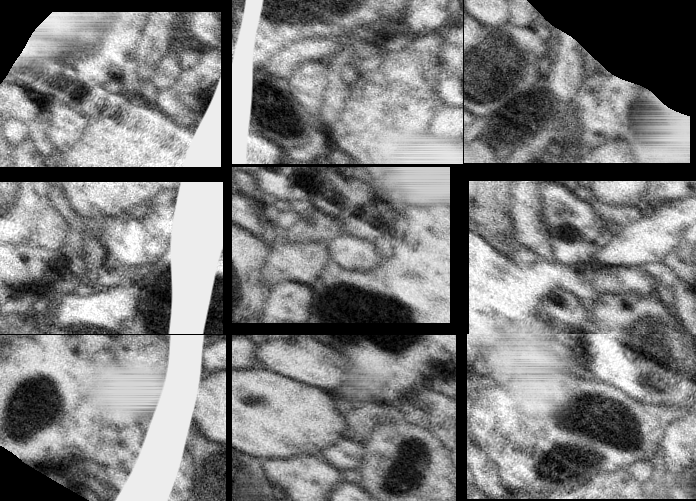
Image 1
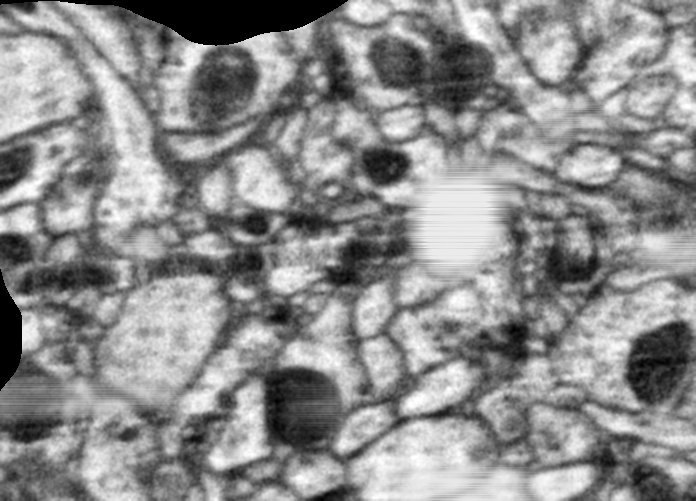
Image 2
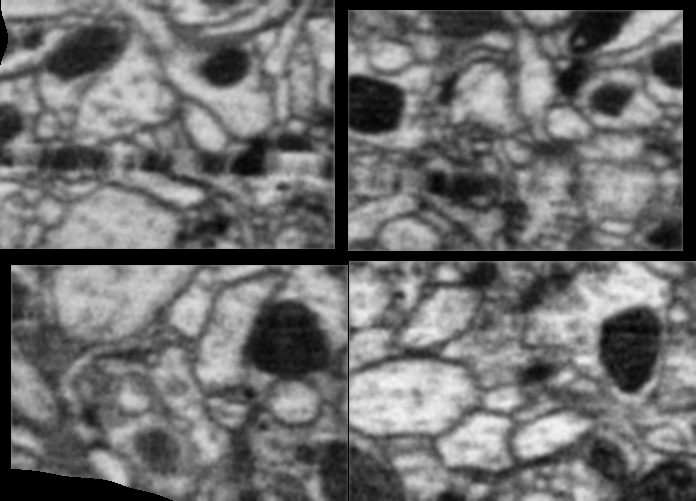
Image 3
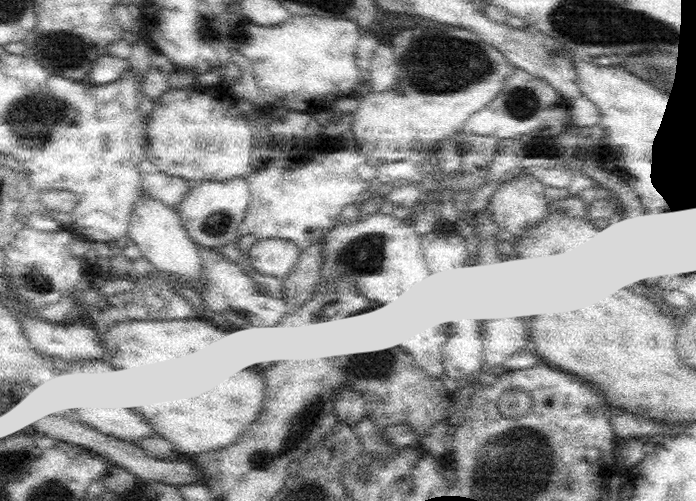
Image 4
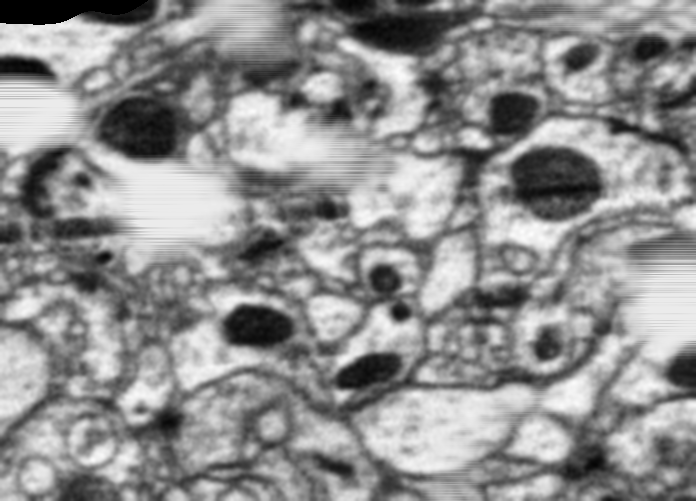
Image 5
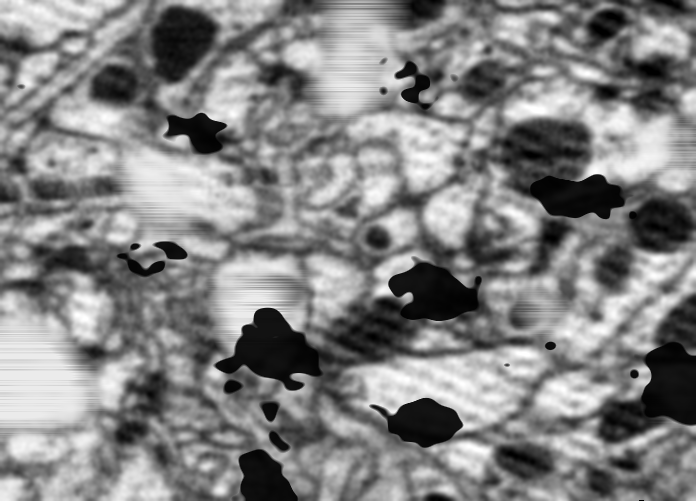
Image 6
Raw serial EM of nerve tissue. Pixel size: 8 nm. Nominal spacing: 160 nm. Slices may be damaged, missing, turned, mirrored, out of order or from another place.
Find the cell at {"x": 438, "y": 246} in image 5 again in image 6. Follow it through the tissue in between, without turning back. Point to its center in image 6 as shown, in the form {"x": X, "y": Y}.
{"x": 449, "y": 216}

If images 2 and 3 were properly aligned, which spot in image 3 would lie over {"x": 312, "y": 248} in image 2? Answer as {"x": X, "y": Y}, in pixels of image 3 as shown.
{"x": 282, "y": 163}

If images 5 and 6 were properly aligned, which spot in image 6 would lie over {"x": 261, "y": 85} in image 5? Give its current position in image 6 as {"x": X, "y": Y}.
{"x": 243, "y": 50}

